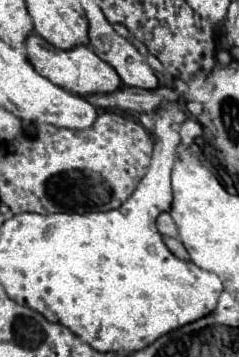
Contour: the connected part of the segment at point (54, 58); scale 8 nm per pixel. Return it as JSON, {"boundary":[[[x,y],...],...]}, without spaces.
{"boundary":[[[33,33],[33,35],[27,37],[27,51],[29,51],[31,65],[33,65],[43,77],[47,77],[51,83],[55,83],[55,85],[59,85],[59,87],[63,87],[63,89],[67,89],[67,91],[71,91],[71,93],[77,93],[77,95],[81,95],[81,97],[85,97],[85,95],[95,95],[95,93],[113,93],[113,91],[117,91],[117,89],[121,87],[121,79],[119,79],[117,71],[115,71],[109,63],[101,61],[101,59],[99,59],[89,47],[85,47],[85,45],[63,51],[63,49],[53,47],[51,43],[47,45],[47,41],[45,41],[41,35]]]}

